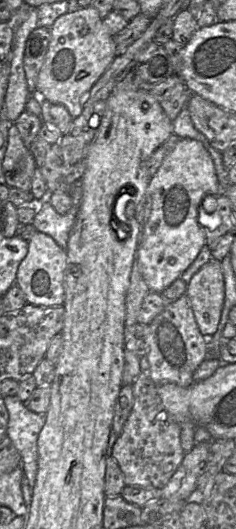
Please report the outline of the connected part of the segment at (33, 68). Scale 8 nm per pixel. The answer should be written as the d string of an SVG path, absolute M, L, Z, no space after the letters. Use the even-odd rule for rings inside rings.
M37 27L28 36L25 43L23 68L28 90L36 93L39 72L44 64L50 42L50 28Z

